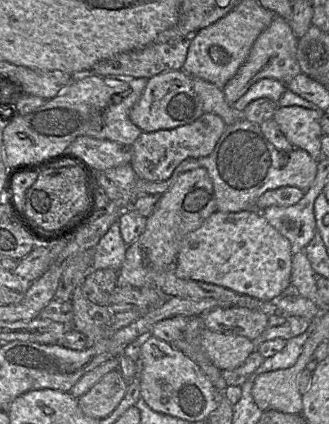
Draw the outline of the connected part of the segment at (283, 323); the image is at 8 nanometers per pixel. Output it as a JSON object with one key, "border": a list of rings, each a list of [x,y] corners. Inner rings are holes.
{"border":[[[273,314],[268,318],[267,326],[260,336],[253,340],[256,348],[265,341],[282,338],[289,340],[304,333],[311,325],[311,320],[298,317]]]}

